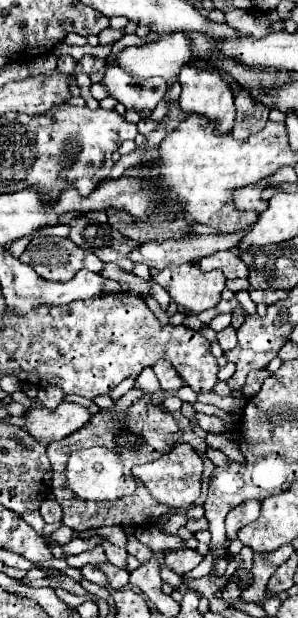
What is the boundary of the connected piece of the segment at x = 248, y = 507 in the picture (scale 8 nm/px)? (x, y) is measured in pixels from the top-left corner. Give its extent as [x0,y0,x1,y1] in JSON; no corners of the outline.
[226,499,260,539]

